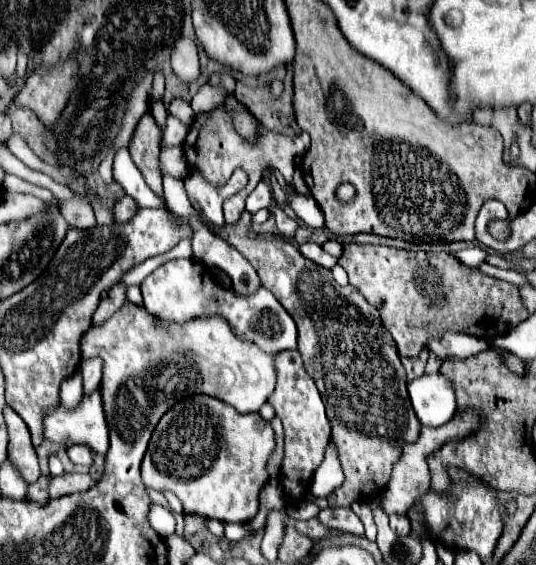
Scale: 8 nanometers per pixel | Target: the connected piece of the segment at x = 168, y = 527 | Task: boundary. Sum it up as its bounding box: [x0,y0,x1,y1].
[150,504,176,538]

